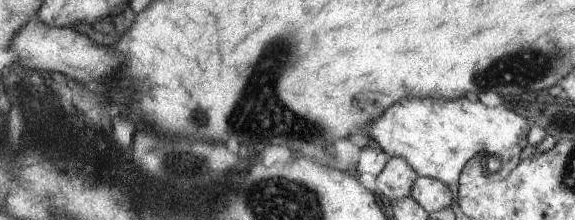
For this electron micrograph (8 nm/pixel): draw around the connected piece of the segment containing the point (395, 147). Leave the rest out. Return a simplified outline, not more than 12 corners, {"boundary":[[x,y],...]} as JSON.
{"boundary":[[469,97],[403,99],[363,134],[455,194],[519,166],[532,126]]}

